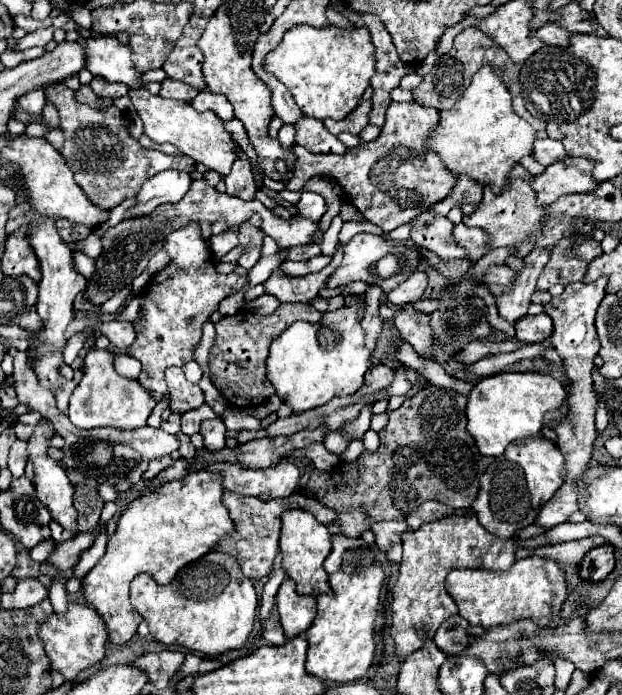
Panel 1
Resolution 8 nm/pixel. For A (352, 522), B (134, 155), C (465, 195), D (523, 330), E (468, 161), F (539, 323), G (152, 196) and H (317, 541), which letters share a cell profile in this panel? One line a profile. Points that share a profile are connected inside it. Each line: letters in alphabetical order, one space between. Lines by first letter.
A
B
C
D F
E
G
H

